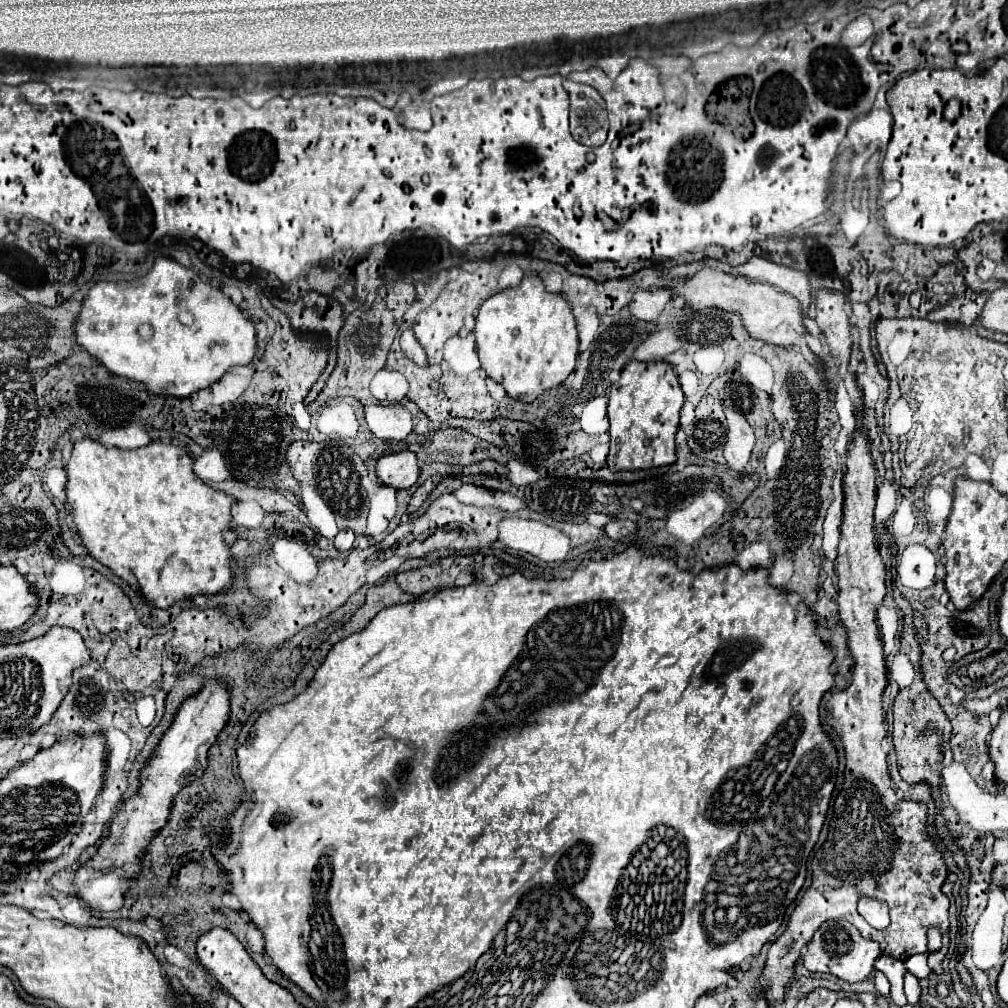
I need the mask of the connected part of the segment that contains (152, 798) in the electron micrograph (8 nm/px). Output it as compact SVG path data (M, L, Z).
M205 682L203 690L183 702L175 722L161 738L157 752L147 762L141 772L141 790L137 796L127 800L111 822L111 836L103 842L101 850L93 860L89 860L75 876L77 894L99 912L119 910L123 904L123 894L127 892L127 880L139 874L139 856L147 848L153 832L165 824L169 816L169 804L177 794L179 784L201 776L207 768L207 748L215 742L217 734L229 720L229 698L227 688L221 682Z

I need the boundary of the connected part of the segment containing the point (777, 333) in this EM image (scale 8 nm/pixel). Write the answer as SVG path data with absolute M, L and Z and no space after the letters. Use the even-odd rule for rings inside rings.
M705 268L701 272L697 272L691 280L675 284L675 294L683 296L687 306L691 306L693 310L715 306L715 308L721 308L727 312L739 312L745 322L745 328L749 330L749 334L753 338L759 338L763 342L769 342L769 344L775 344L781 348L799 350L805 356L805 360L809 364L817 366L821 372L819 358L807 346L807 328L803 324L805 314L803 314L801 304L793 296L779 292L771 284L759 284L759 282L751 282L745 276L733 276L733 274Z

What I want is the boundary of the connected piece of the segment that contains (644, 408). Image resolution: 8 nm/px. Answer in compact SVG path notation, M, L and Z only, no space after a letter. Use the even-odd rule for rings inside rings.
M631 360L621 378L611 386L607 416L611 422L611 450L607 456L609 470L657 468L675 462L675 432L679 428L679 412L683 406L683 390L667 362Z

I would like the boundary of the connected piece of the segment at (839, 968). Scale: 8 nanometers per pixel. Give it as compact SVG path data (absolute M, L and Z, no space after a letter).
M841 920L841 922L821 924L821 928L817 928L811 942L807 944L807 954L803 956L803 964L811 972L831 972L833 976L847 982L863 982L871 974L873 962L877 960L879 954L881 950L877 942L865 940L853 924Z

